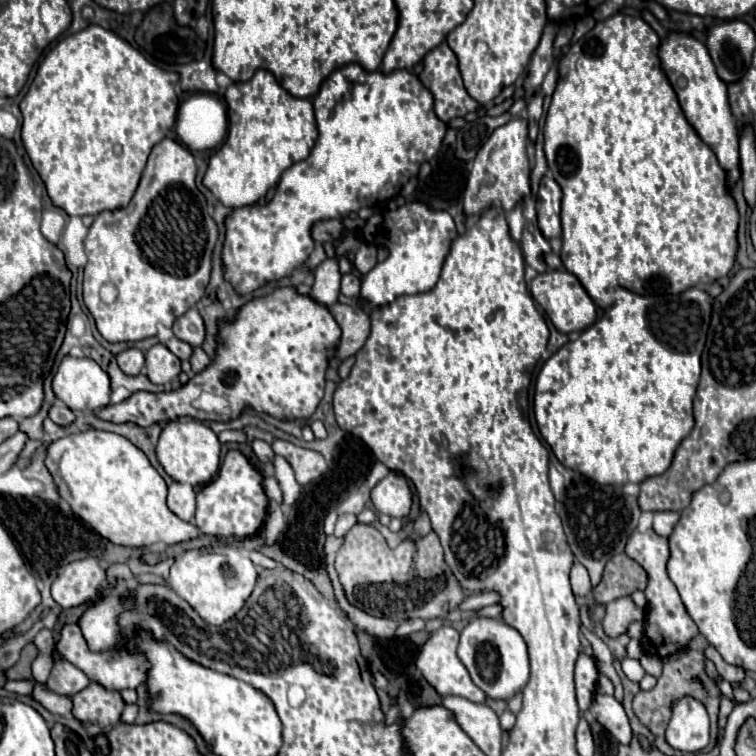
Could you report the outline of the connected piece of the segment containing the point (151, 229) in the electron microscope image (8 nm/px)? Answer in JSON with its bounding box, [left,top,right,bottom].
[84,138,218,342]

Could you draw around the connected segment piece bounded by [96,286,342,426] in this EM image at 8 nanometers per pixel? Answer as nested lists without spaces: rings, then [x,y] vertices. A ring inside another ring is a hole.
[[[294,286],[274,288],[268,296],[254,298],[240,306],[232,322],[220,320],[220,334],[230,334],[230,342],[224,344],[216,338],[216,356],[210,366],[178,390],[158,394],[134,392],[120,404],[100,408],[96,416],[114,424],[134,422],[138,426],[152,426],[174,418],[206,420],[206,412],[192,408],[192,402],[204,390],[224,396],[232,406],[234,418],[238,418],[246,408],[270,414],[278,420],[310,418],[316,412],[324,396],[324,374],[338,352],[342,334],[326,306],[318,304],[310,296],[298,294]]]

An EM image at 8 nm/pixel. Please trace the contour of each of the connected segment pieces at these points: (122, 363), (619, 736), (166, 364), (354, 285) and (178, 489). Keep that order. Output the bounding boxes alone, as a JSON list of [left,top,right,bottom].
[[116,348,144,374],[590,694,632,744],[146,344,180,384],[342,274,360,296],[168,482,194,522]]

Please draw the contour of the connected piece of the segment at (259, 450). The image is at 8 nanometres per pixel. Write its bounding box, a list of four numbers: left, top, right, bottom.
[252,440,274,462]

